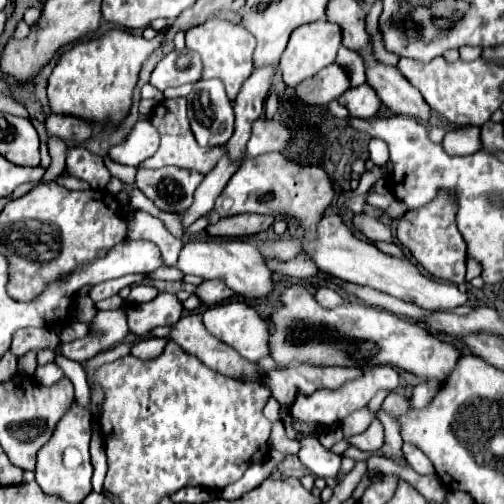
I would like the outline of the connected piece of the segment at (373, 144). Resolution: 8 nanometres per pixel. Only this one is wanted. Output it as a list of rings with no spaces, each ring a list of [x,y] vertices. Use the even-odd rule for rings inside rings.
[[[372,138],[368,144],[368,150],[370,150],[370,160],[376,166],[384,166],[388,162],[388,146],[384,146],[384,140]]]

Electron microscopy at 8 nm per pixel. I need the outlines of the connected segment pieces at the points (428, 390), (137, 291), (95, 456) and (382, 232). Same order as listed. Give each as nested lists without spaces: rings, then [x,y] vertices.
[[[424,380],[424,382],[416,384],[414,390],[412,390],[414,408],[418,408],[418,410],[426,408],[426,402],[434,400],[434,396],[438,394],[438,388],[440,388],[440,384],[436,380]]]
[[[136,284],[132,286],[132,292],[128,296],[128,304],[142,304],[142,302],[150,302],[158,296],[158,290],[150,284]]]
[[[94,430],[94,434],[92,434],[90,456],[92,456],[92,466],[94,466],[92,488],[96,492],[102,492],[102,482],[104,482],[104,476],[106,476],[106,452],[104,452],[104,440],[102,440],[98,430]]]
[[[364,214],[354,216],[354,226],[362,230],[372,242],[394,242],[390,228],[372,216],[364,216]]]

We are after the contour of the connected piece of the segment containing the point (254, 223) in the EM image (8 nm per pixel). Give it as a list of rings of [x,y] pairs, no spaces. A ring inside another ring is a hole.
[[[236,214],[220,218],[216,224],[208,226],[210,236],[248,236],[268,230],[276,220],[276,214]]]

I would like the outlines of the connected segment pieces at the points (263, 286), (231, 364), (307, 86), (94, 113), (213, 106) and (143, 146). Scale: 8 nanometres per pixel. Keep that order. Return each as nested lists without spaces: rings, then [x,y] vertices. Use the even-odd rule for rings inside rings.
[[[188,238],[188,240],[182,240],[182,250],[180,250],[176,268],[182,274],[202,276],[204,280],[222,278],[236,294],[242,294],[242,296],[266,296],[272,288],[270,270],[266,268],[260,252],[256,252],[256,248],[252,244],[242,242],[237,238],[214,238],[211,240]]]
[[[198,314],[182,316],[176,324],[172,324],[168,340],[176,342],[184,352],[194,354],[208,368],[222,372],[224,376],[232,378],[246,376],[250,380],[258,380],[260,372],[264,372],[256,364],[240,358],[236,350],[224,346],[220,340],[208,334]]]
[[[330,64],[328,68],[320,70],[316,76],[304,80],[296,94],[306,104],[328,104],[334,98],[340,98],[350,88],[350,74],[340,64]]]
[[[167,26],[151,40],[130,34],[128,30],[112,28],[98,38],[70,46],[58,58],[48,78],[48,100],[52,112],[84,116],[96,124],[120,122],[128,114],[140,66],[163,44],[166,28]]]
[[[198,80],[188,94],[188,120],[200,148],[224,146],[234,134],[234,110],[220,80]]]
[[[138,120],[130,130],[130,134],[124,138],[124,142],[112,146],[108,154],[118,164],[138,166],[158,150],[158,144],[160,138],[156,128],[152,128],[148,120]]]

